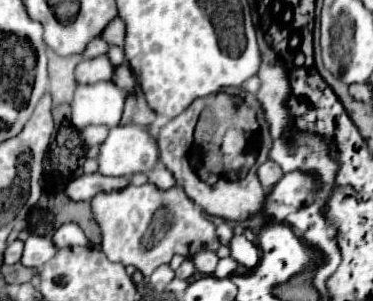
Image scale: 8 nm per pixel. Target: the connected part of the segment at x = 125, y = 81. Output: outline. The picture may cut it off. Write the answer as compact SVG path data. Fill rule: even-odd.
M125 64L117 68L113 82L115 82L115 84L117 84L117 86L119 86L119 88L121 88L125 94L133 92L133 88L135 88L135 84L133 84L133 78L131 78L131 72L129 72L129 68L127 68Z

